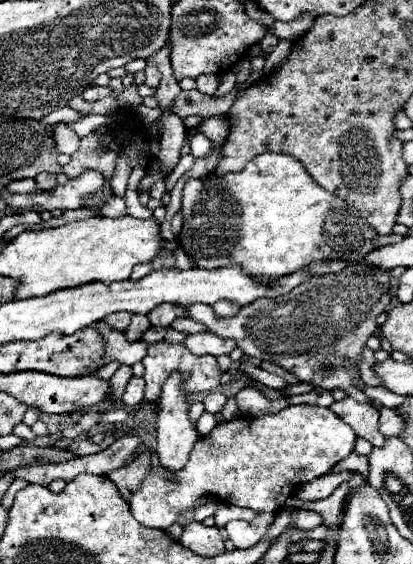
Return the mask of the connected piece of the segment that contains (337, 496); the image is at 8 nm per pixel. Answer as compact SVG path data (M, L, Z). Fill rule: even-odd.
M353 474L353 478L345 484L341 484L329 498L323 498L321 502L303 502L301 508L307 508L307 510L313 510L313 512L319 512L321 514L321 524L331 528L333 532L339 528L339 514L343 512L343 502L345 502L345 496L349 494L351 488L355 486L361 486L365 482L365 478L361 474Z

